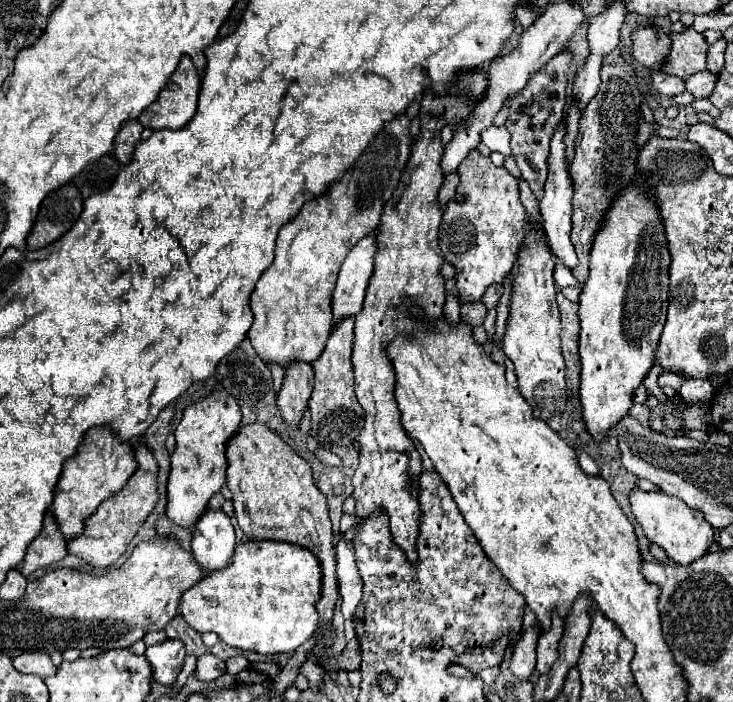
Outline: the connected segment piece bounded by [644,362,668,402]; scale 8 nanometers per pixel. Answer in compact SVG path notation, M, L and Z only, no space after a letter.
M654 362L654 366L648 370L648 374L646 374L646 378L644 378L644 386L646 386L660 402L666 402L668 396L662 393L661 388L657 384L660 374L662 374L662 366L660 366L660 362Z

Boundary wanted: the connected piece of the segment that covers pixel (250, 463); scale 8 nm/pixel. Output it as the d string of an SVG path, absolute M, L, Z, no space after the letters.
M250 424L228 442L228 488L232 490L232 504L242 532L250 540L278 540L298 544L310 550L322 566L322 592L316 602L320 616L322 638L318 644L328 646L334 638L332 616L338 600L336 584L336 556L332 546L332 524L328 518L326 496L316 488L310 464L300 458L288 444L282 444L274 432L262 424Z

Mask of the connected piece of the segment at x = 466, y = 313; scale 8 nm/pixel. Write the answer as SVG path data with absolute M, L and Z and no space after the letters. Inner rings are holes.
M462 300L462 308L460 308L462 322L472 324L472 326L482 326L486 312L488 310L486 310L482 300Z

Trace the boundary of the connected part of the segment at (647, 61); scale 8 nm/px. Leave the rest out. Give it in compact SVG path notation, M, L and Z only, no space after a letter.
M656 26L638 28L632 34L634 40L634 58L650 70L660 70L670 54L670 38L664 30Z

